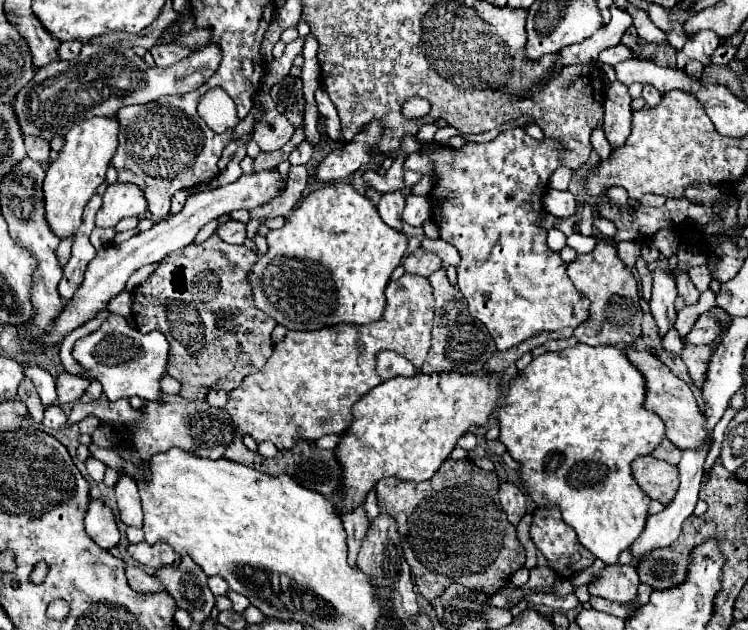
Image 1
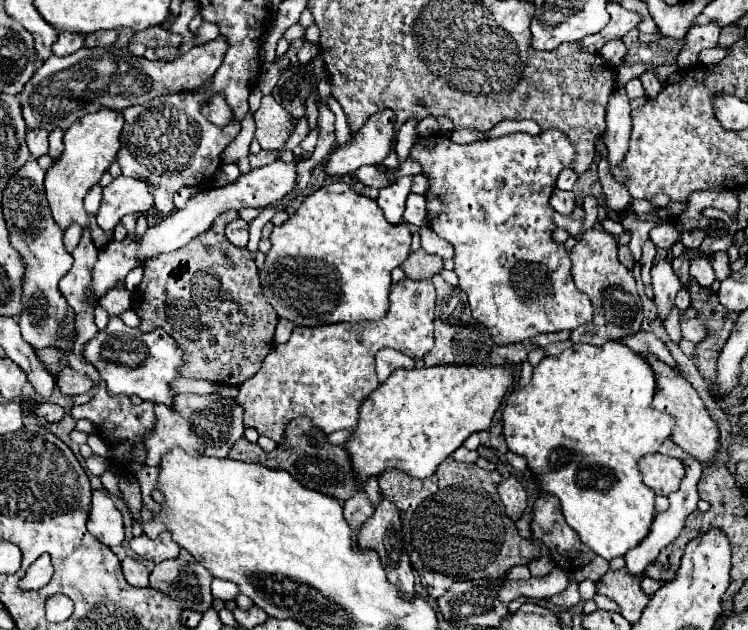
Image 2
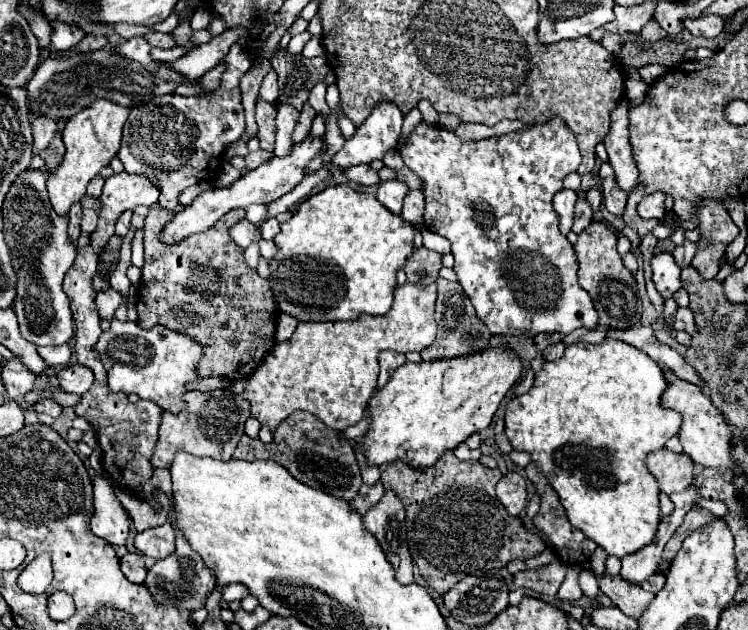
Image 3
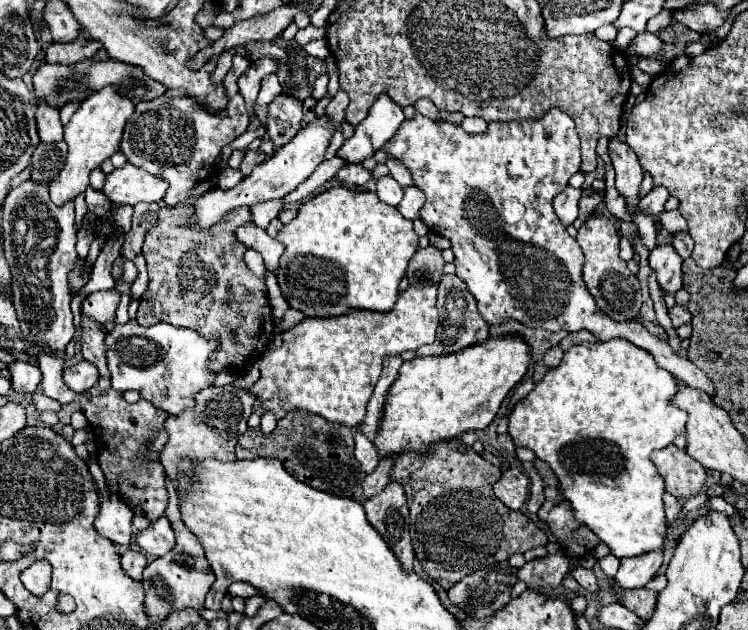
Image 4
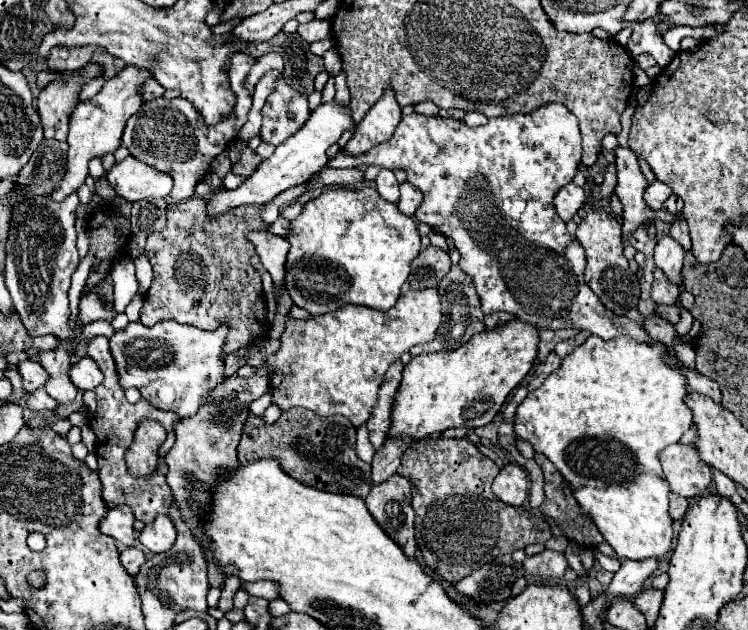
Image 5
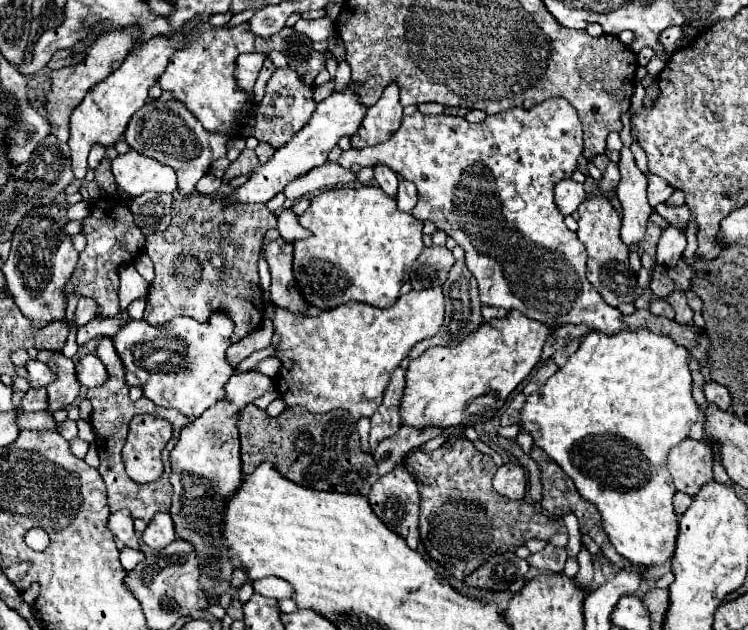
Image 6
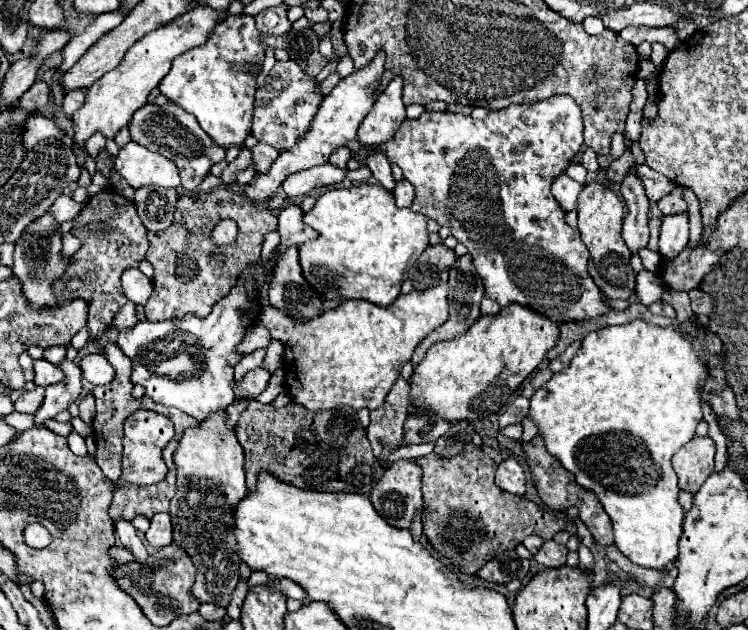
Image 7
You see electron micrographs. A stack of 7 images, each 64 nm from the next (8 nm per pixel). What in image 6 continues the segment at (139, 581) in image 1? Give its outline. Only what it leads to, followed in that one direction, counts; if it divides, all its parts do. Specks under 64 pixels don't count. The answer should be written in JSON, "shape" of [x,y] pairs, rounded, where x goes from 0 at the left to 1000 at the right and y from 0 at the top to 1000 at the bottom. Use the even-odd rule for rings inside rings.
{"shape":[[[163,870],[160,873],[160,892],[163,892],[166,905],[176,905],[190,886],[193,886],[193,879],[184,876],[184,873],[176,873],[176,870]]]}

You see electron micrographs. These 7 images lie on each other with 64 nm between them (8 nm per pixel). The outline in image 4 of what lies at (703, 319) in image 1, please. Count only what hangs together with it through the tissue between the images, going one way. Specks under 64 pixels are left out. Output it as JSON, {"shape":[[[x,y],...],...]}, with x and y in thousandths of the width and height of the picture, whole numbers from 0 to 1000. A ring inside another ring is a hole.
{"shape":[[[912,486],[893,489],[893,502],[896,502],[896,508],[898,508],[901,521],[906,521],[906,517],[912,517],[912,514],[922,511],[922,495],[920,495],[920,489],[912,489]]]}

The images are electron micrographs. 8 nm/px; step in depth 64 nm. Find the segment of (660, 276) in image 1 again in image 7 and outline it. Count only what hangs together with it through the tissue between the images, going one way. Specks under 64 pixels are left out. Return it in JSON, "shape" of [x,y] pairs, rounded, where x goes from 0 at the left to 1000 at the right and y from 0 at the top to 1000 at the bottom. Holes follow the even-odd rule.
{"shape":[[[920,337],[896,340],[885,346],[882,359],[882,403],[888,410],[906,406],[920,390]]]}

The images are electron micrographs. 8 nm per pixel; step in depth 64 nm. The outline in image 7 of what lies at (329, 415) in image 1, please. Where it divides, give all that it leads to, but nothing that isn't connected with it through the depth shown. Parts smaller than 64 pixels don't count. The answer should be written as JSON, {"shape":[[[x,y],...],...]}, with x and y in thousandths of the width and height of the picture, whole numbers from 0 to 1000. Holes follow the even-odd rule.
{"shape":[[[599,451],[572,457],[567,463],[551,460],[548,467],[535,467],[521,486],[503,486],[489,476],[463,476],[455,486],[433,495],[430,502],[414,511],[393,511],[366,486],[353,486],[345,498],[345,514],[361,524],[364,537],[380,543],[380,590],[382,590],[382,622],[390,638],[409,644],[412,651],[436,651],[455,641],[465,641],[473,651],[481,648],[508,648],[519,619],[529,610],[535,587],[543,575],[548,575],[556,549],[588,514],[599,508]]]}

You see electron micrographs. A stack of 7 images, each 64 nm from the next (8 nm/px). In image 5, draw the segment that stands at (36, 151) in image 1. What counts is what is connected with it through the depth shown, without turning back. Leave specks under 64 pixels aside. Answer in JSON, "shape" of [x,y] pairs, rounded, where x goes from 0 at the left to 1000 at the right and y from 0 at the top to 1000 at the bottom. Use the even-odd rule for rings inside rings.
{"shape":[[[118,98],[112,108],[104,108],[99,114],[80,114],[78,124],[70,127],[53,146],[51,178],[61,219],[88,224],[94,178],[107,159],[110,137],[126,124],[134,124],[136,114],[139,114],[136,102]]]}

